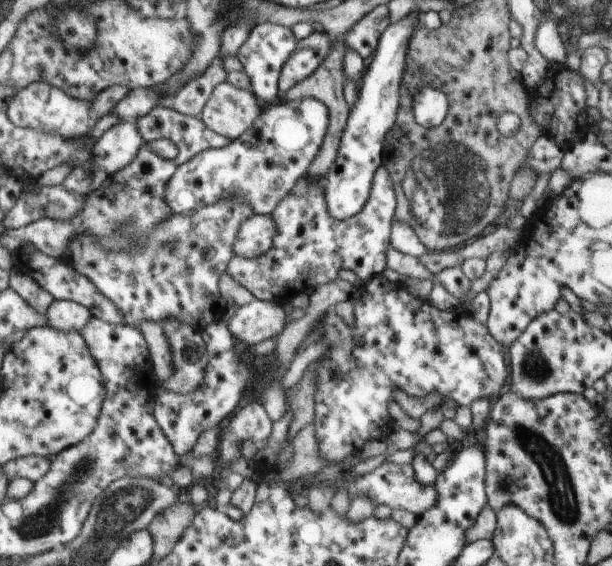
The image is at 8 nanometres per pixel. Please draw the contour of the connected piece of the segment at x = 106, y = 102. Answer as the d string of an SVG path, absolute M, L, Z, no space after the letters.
M41 80L30 84L26 89L18 92L9 105L8 113L13 124L18 127L31 127L34 129L45 129L59 133L64 137L82 137L87 135L91 128L105 116L108 111L114 110L116 106L131 92L134 86L113 85L104 91L95 101L83 101L72 98L65 94L63 89L53 86L49 82Z

